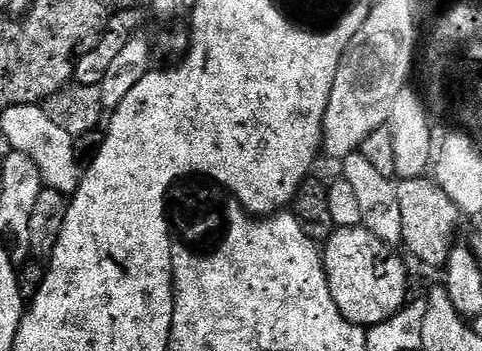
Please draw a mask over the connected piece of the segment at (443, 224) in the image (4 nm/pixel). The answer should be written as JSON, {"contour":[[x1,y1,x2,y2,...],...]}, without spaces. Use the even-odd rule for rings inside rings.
{"contour":[[432,177,402,178,396,183,396,187,399,209,403,216,403,246,423,265,444,267,455,245,453,237,457,234,457,225,463,221,461,211]]}

